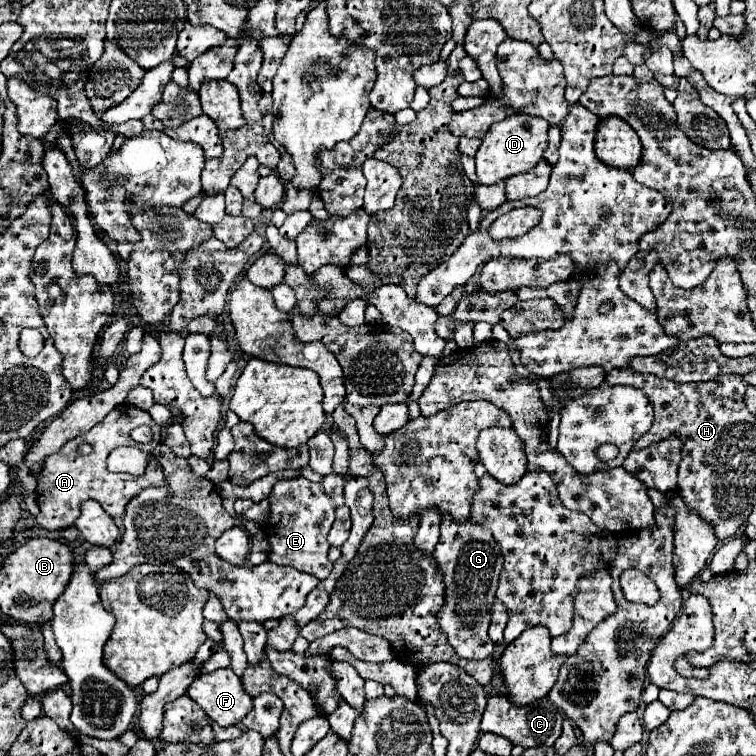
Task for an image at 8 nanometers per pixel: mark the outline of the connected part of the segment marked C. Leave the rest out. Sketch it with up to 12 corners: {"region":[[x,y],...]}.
{"region":[[490,696],[482,732],[524,748],[554,746],[564,714],[548,698]]}

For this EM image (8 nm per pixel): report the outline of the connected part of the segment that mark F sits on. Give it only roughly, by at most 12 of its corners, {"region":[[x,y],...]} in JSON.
{"region":[[232,668],[200,674],[188,696],[220,726],[252,698]]}

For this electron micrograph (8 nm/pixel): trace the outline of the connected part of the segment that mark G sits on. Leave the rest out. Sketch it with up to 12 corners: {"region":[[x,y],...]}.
{"region":[[444,516],[434,558],[440,628],[482,660],[504,564],[490,530]]}

